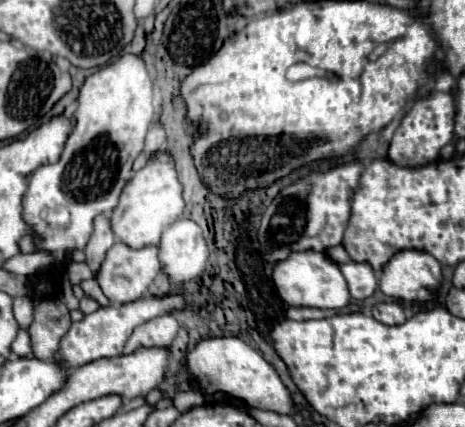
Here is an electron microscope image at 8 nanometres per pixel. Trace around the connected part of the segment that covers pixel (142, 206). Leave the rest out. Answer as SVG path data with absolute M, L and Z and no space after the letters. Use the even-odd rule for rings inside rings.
M156 152L148 164L138 170L132 180L126 184L120 196L118 208L112 212L112 230L114 234L132 248L144 248L160 242L164 228L184 214L186 202L182 198L182 184L178 180L176 164L170 152Z

